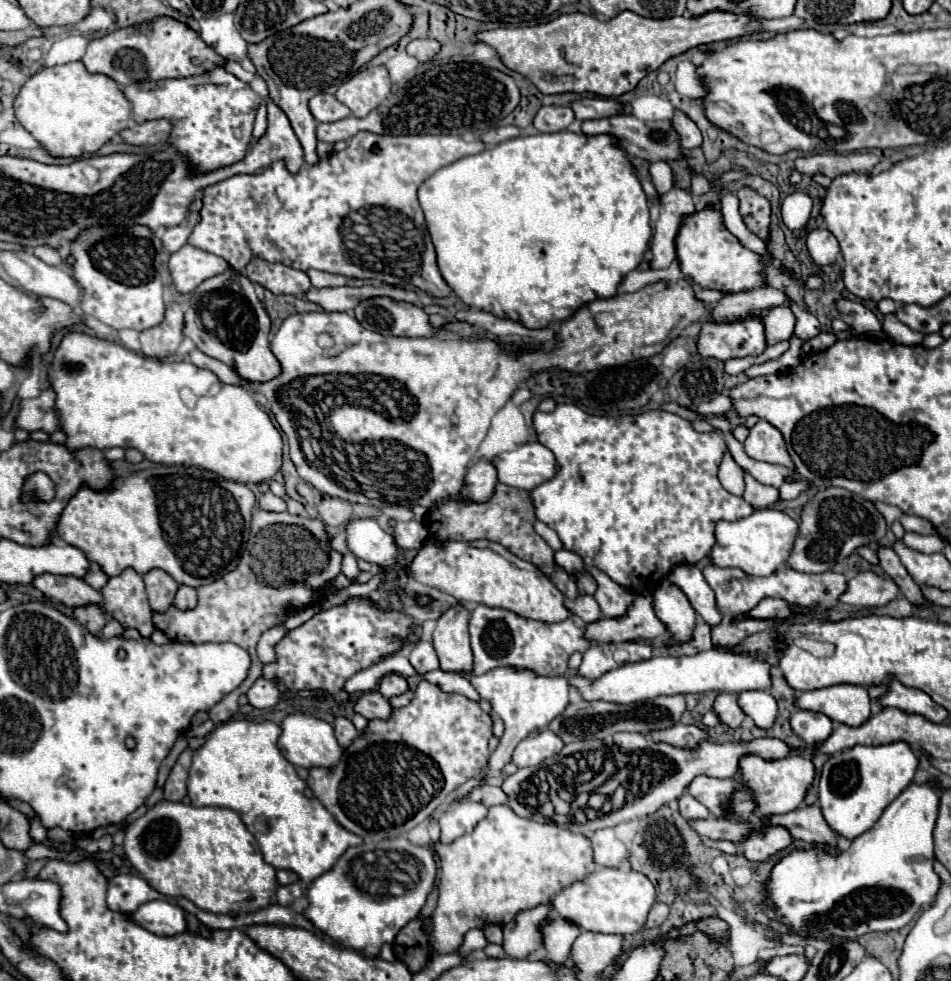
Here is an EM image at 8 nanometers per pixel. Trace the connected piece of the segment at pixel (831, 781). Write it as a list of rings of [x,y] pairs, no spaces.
[[[905,742],[887,746],[855,746],[833,754],[819,776],[819,806],[823,818],[835,834],[853,840],[867,832],[881,812],[913,782],[917,756]]]

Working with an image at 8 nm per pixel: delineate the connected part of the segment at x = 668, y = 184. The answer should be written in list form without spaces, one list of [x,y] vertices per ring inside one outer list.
[[[665,160],[649,162],[649,174],[651,174],[651,180],[661,196],[673,188],[673,170]]]

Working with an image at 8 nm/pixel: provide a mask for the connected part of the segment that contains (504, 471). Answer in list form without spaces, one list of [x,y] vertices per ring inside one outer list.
[[[539,442],[523,444],[515,450],[501,452],[501,456],[497,456],[493,464],[499,472],[499,482],[523,490],[533,490],[541,482],[553,478],[557,472],[553,452]]]

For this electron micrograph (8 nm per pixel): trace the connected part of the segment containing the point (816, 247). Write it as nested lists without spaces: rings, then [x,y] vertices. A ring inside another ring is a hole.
[[[813,230],[807,236],[807,248],[817,266],[831,266],[841,254],[839,244],[829,230]]]

